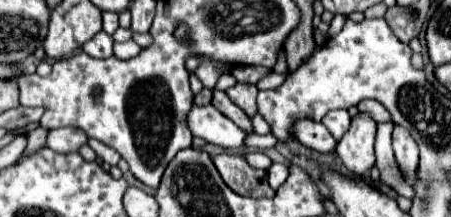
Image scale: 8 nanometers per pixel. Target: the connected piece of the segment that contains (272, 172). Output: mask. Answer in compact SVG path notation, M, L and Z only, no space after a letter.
M272 163L267 173L269 185L271 185L271 188L274 190L277 190L289 175L288 167L281 163Z

